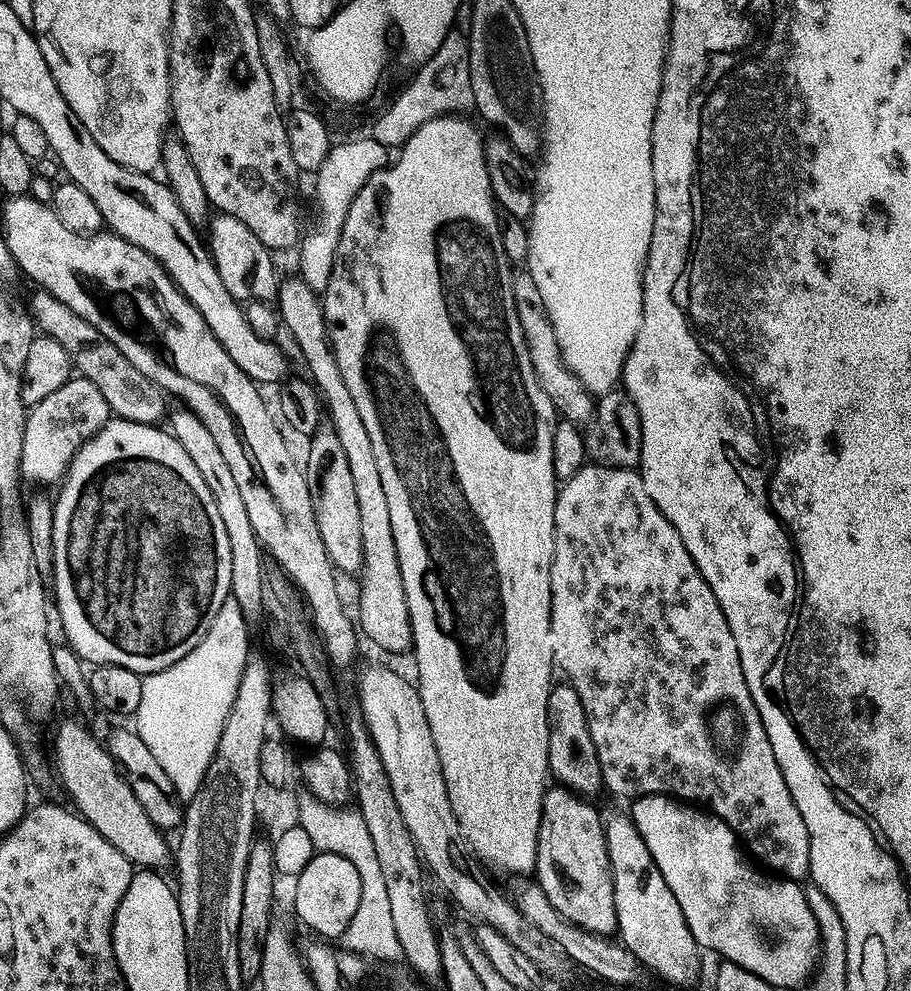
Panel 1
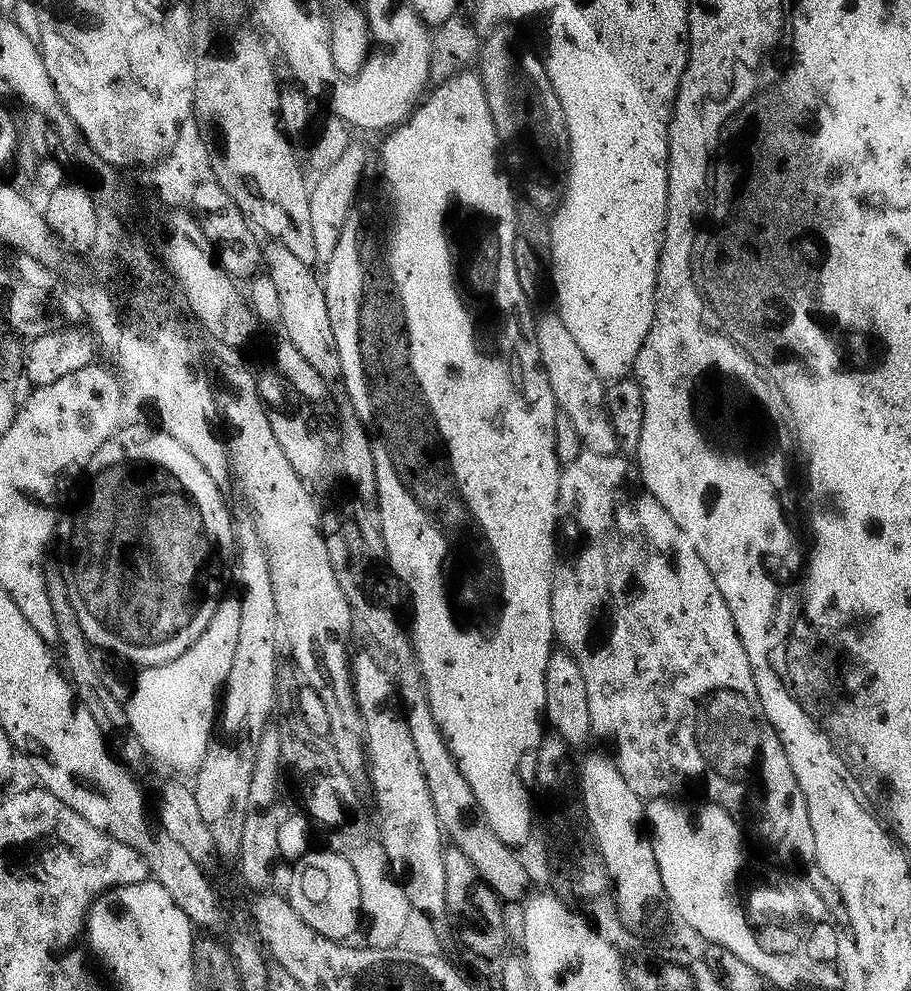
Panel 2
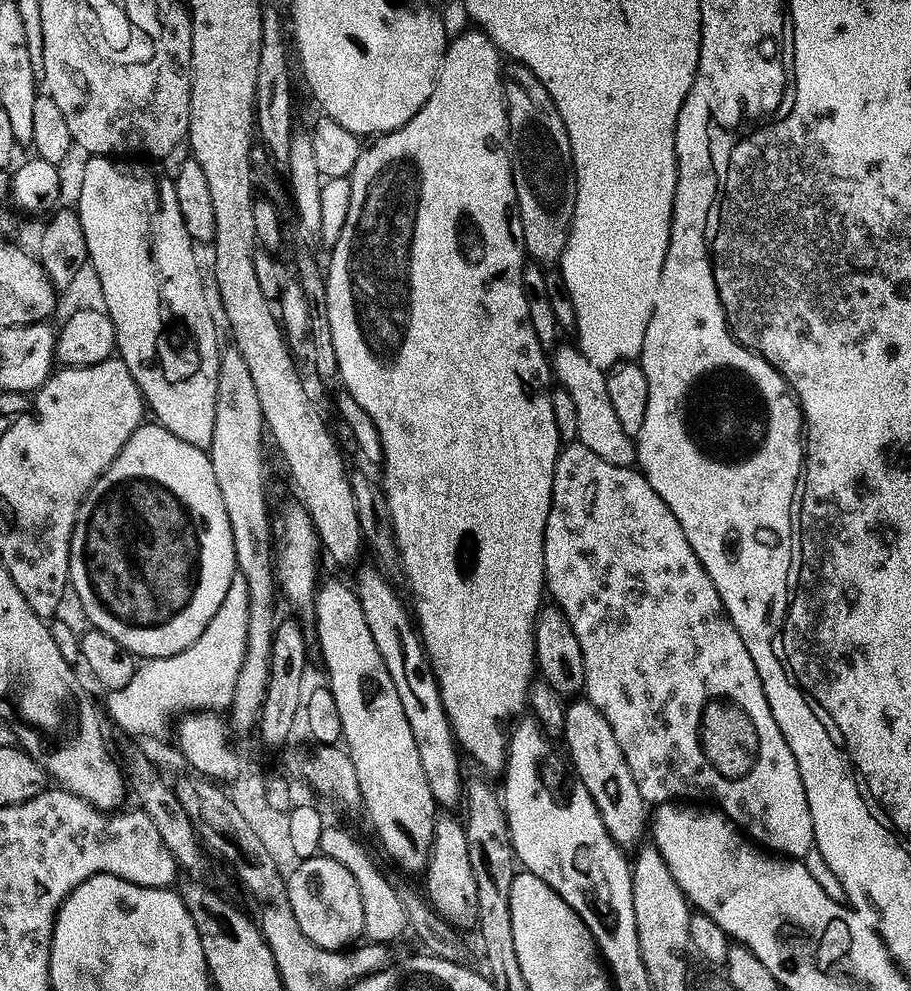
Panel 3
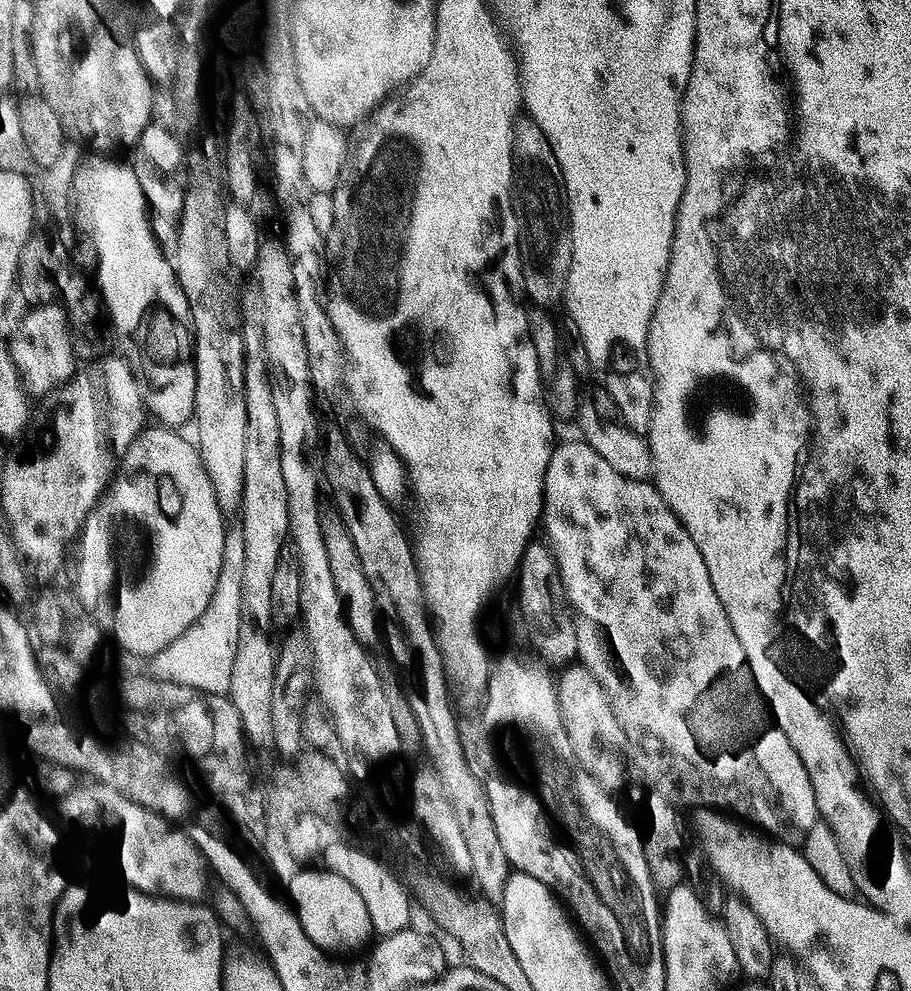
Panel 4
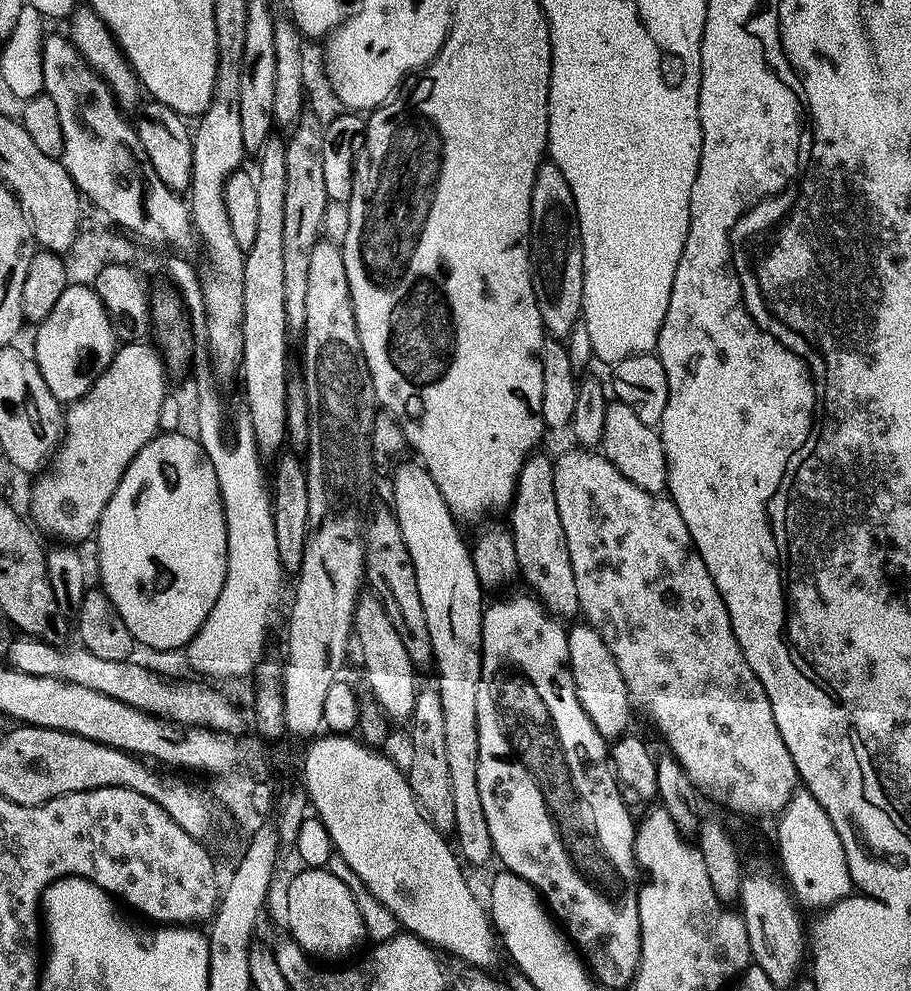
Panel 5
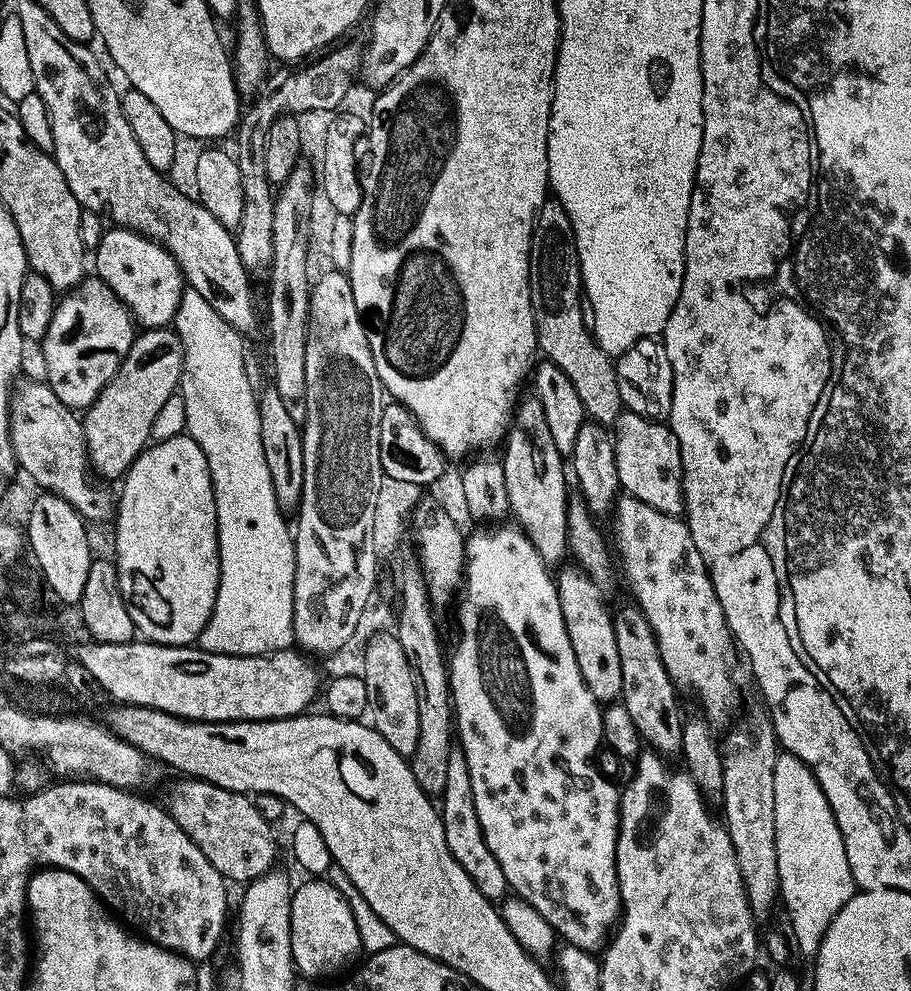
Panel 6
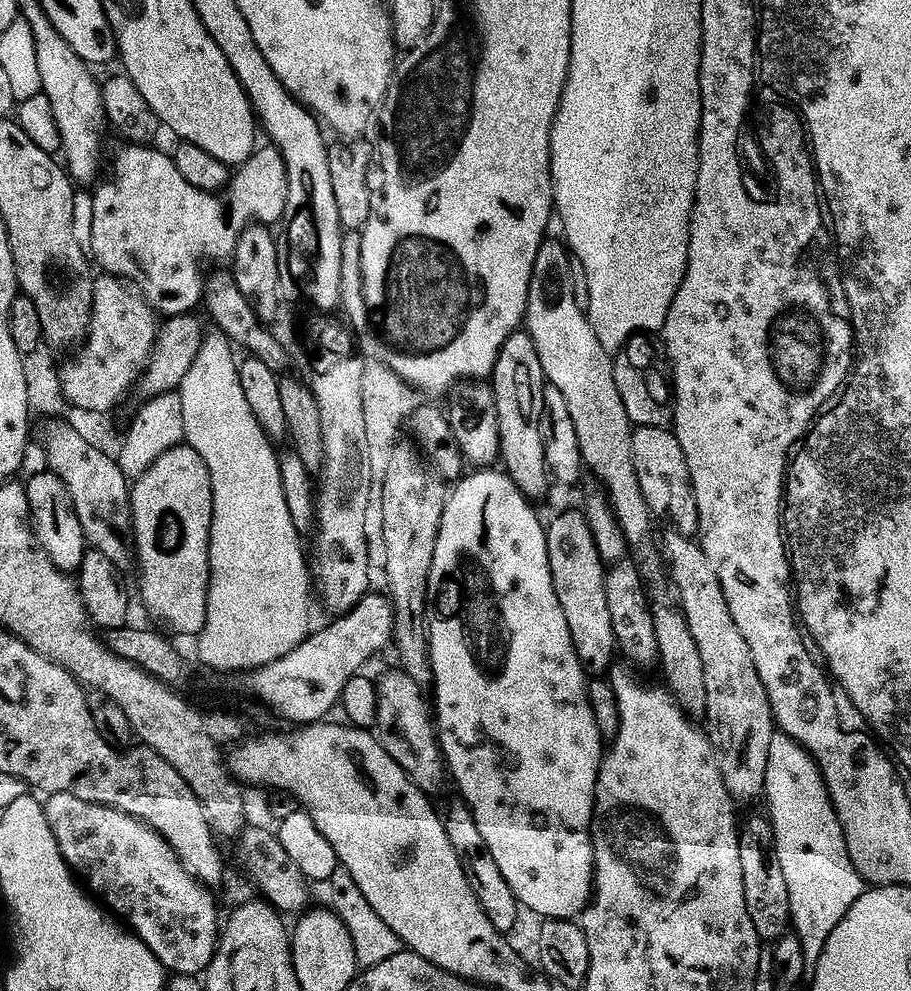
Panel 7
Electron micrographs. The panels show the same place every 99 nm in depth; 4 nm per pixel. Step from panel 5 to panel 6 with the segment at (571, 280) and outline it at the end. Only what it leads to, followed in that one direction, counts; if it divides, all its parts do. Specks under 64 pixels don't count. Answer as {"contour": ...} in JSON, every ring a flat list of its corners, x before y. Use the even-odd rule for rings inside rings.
{"contour":[[554,198,545,199,544,204,536,212,536,221,532,227,532,245,530,246,530,302,534,310,536,323,536,346,543,359,554,362,566,378,578,390,578,398,584,407,584,415,589,421,603,426,615,425,622,411,616,366,613,357,607,356,597,346,596,338,582,322,582,281,580,279,580,259,576,253,576,239,570,222,570,214]]}

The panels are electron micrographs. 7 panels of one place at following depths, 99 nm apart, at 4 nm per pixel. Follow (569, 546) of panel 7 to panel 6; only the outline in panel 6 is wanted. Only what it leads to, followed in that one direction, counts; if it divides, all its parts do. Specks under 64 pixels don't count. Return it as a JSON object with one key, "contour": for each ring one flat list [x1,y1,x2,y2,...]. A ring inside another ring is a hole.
{"contour":[[564,566,555,573,558,602,562,606,562,618,566,622,566,634,570,634,570,646,578,658,578,670,594,698,601,702,621,699,622,667,615,642,613,613,604,605,601,585,579,566]]}

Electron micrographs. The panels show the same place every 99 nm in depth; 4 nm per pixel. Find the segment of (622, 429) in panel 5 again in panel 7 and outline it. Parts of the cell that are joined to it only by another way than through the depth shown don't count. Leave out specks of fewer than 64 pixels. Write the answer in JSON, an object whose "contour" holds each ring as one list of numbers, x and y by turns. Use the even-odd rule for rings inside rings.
{"contour":[[637,427,632,434,632,457,638,486,642,490,642,498,646,498,649,513,653,517,661,516,662,519,669,520,672,523,669,525,683,536,695,537,698,510,694,502,686,458,682,454,682,446,678,446,675,431,667,427]]}

